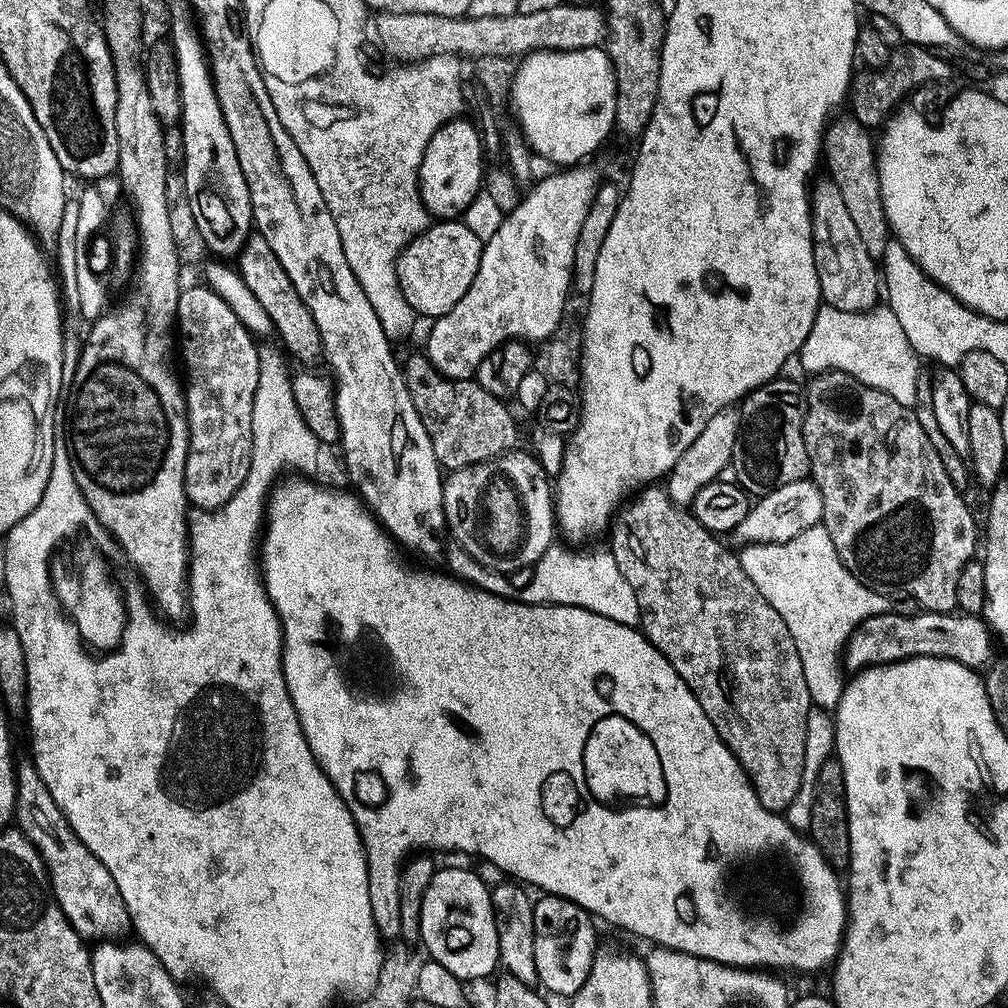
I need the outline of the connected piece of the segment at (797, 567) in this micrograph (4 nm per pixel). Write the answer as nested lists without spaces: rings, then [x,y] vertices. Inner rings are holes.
[[[823,526],[807,529],[781,544],[749,544],[741,549],[738,555],[750,582],[782,614],[782,622],[786,622],[794,646],[798,646],[813,705],[834,706],[842,698],[846,683],[845,677],[840,677],[838,653],[863,620],[889,611],[887,595],[859,580],[840,561]]]

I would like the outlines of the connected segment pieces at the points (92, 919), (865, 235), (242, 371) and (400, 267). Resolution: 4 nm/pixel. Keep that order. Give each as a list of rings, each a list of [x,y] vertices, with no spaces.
[[[17,763],[15,827],[36,847],[48,871],[48,887],[58,902],[62,914],[74,926],[85,942],[112,942],[124,931],[129,931],[128,911],[124,909],[120,895],[110,878],[106,866],[94,858],[91,850],[74,834],[60,808],[50,798],[50,790],[42,782],[35,764]]]
[[[839,116],[829,119],[828,126],[824,129],[822,156],[826,164],[828,160],[827,175],[838,186],[838,190],[842,190],[848,213],[858,230],[858,235],[862,237],[862,246],[866,246],[871,256],[880,258],[888,245],[890,229],[886,210],[882,206],[880,183],[876,174],[874,136],[855,116]]]
[[[207,286],[199,287],[185,287],[176,307],[178,356],[184,359],[188,406],[184,492],[193,509],[211,510],[221,508],[240,489],[250,470],[254,390],[258,390],[262,357],[253,333],[238,322],[238,314]]]
[[[460,218],[437,219],[429,223],[419,236],[409,240],[396,258],[396,277],[412,311],[427,318],[449,312],[454,302],[458,302],[458,298],[462,298],[470,288],[470,282],[478,272],[483,249],[484,241]]]

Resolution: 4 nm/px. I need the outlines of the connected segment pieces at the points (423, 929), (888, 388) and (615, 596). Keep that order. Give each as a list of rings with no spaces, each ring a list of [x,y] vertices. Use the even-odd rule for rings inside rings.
[[[444,868],[436,870],[426,886],[425,896],[421,900],[419,943],[424,943],[427,959],[444,966],[454,978],[461,982],[480,980],[491,974],[500,964],[496,915],[492,910],[490,888],[482,882],[482,878],[467,868]]]
[[[821,306],[802,342],[799,360],[808,374],[831,370],[853,376],[867,388],[889,392],[903,404],[915,403],[916,379],[920,376],[922,360],[910,346],[906,330],[902,330],[898,318],[894,318],[887,306],[877,306],[867,312],[847,312]]]
[[[553,544],[545,550],[542,558],[537,560],[532,568],[532,576],[526,587],[518,592],[519,599],[525,604],[552,604],[552,605],[576,605],[582,609],[588,609],[592,613],[602,614],[611,621],[620,622],[623,625],[635,627],[639,623],[639,608],[636,600],[632,598],[632,591],[617,563],[610,552],[590,552],[580,550],[574,552],[559,544]]]

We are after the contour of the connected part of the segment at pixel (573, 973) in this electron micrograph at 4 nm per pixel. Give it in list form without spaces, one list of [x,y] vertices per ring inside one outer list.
[[[541,895],[532,905],[532,933],[534,934],[534,966],[539,987],[544,992],[556,991],[571,997],[586,982],[598,947],[593,917],[561,896]]]

